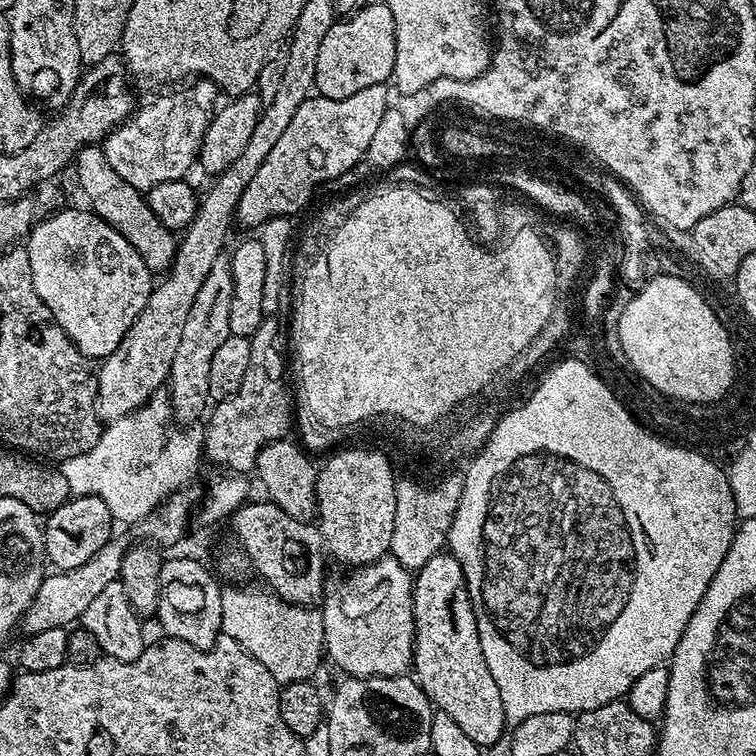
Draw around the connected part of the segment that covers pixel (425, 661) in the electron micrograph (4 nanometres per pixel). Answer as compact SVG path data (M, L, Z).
M434 555L415 573L412 605L416 623L412 668L420 689L439 711L450 714L476 745L487 748L500 739L503 741L506 721L502 694L498 694L498 682L494 682L494 674L490 674L490 666L486 666L486 654L482 654L478 622L462 566L452 555Z

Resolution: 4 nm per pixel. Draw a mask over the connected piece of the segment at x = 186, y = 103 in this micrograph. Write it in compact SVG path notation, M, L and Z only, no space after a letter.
M197 79L193 88L180 86L169 96L160 96L141 112L133 111L124 123L112 129L102 141L106 162L114 166L114 174L126 178L130 186L147 190L158 182L185 179L192 164L197 163L202 138L208 129L208 121L214 115L218 89L210 80Z

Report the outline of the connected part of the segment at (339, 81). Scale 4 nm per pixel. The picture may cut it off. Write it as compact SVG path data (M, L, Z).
M369 2L347 18L330 26L322 46L318 46L316 92L331 100L350 98L366 86L387 85L396 65L396 31L394 14L382 2Z

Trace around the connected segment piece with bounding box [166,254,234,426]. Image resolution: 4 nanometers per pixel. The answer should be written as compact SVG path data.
M222 254L214 262L214 266L210 266L210 274L206 274L206 282L202 282L198 294L194 294L194 302L190 306L190 314L186 314L186 326L182 326L182 338L178 341L178 350L174 354L174 362L168 375L166 395L172 402L173 417L181 425L188 426L196 422L200 415L205 415L209 407L210 358L214 358L218 346L222 346L222 342L226 342L226 338L232 335L230 298L233 292L232 261Z

